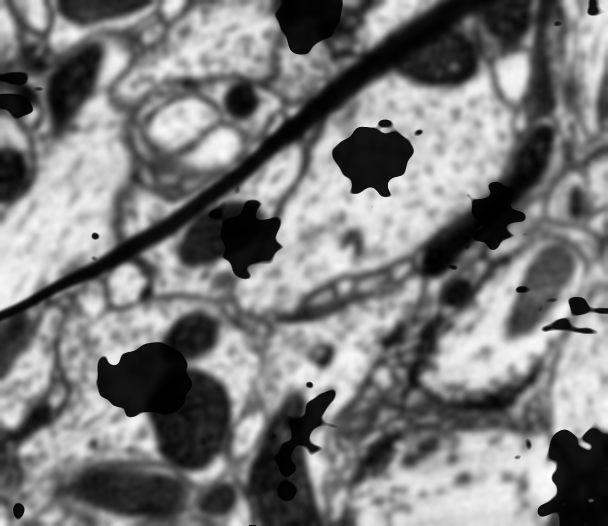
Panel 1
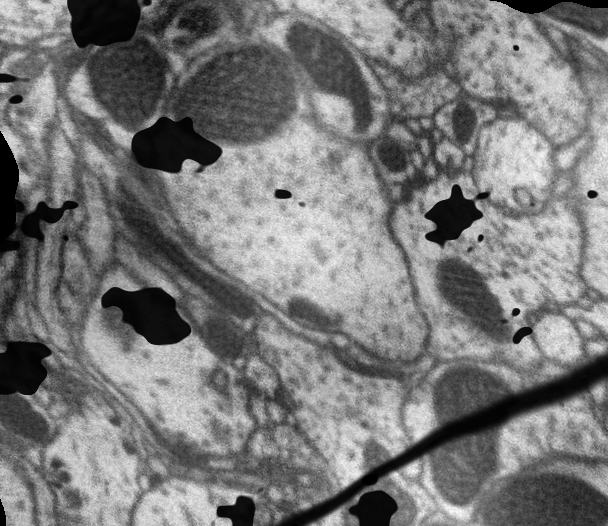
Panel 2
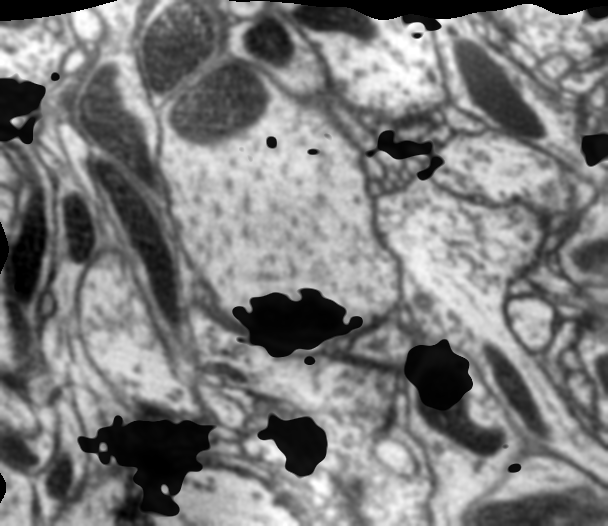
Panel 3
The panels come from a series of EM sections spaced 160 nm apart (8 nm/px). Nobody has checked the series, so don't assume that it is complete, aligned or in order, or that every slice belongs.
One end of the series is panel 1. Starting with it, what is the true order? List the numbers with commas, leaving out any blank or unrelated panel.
1, 2, 3

